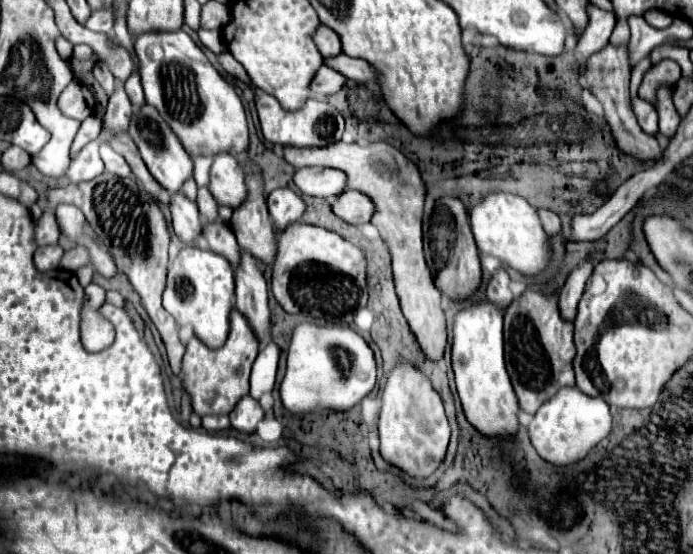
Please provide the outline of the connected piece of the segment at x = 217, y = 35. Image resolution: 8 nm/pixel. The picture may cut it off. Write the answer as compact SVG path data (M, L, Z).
M199 29L199 41L211 49L215 55L219 55L221 51L225 51L225 45L221 41L221 31L207 31L207 29Z

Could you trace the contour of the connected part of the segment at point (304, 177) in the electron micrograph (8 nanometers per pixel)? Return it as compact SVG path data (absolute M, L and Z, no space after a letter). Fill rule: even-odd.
M301 167L293 175L293 183L303 195L333 199L347 189L345 173L337 169L317 169L317 167Z

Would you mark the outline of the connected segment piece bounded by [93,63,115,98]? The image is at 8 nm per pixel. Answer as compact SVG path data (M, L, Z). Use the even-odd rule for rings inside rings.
M99 63L93 70L93 76L103 87L108 98L110 98L115 86L112 73L102 63Z

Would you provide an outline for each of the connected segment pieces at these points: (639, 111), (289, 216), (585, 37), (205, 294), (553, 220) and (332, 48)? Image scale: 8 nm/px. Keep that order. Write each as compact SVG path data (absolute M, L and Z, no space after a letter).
M637 97L637 99L633 99L631 107L633 107L633 113L635 113L641 129L645 133L655 135L657 133L657 111L653 109L653 105L649 105L647 101L643 101L643 99Z
M275 189L267 197L267 207L275 223L275 229L285 229L285 225L301 221L301 215L305 211L305 201L291 189Z
M591 3L589 5L589 27L579 37L579 43L575 47L575 51L581 55L579 65L585 65L585 61L593 53L597 53L597 49L603 49L609 43L613 27L615 27L615 17Z
M183 247L173 259L167 287L163 291L163 307L173 315L179 327L191 325L197 339L205 341L209 349L219 349L229 335L229 313L233 311L233 269L221 255L203 251L199 247Z
M539 209L539 217L541 217L541 223L543 223L543 229L549 235L559 235L561 233L561 221L559 221L559 217L553 211Z
M319 25L317 27L317 33L313 33L313 39L315 39L315 45L317 45L317 49L319 49L319 53L323 57L333 57L333 55L339 55L341 53L339 37L327 25Z

